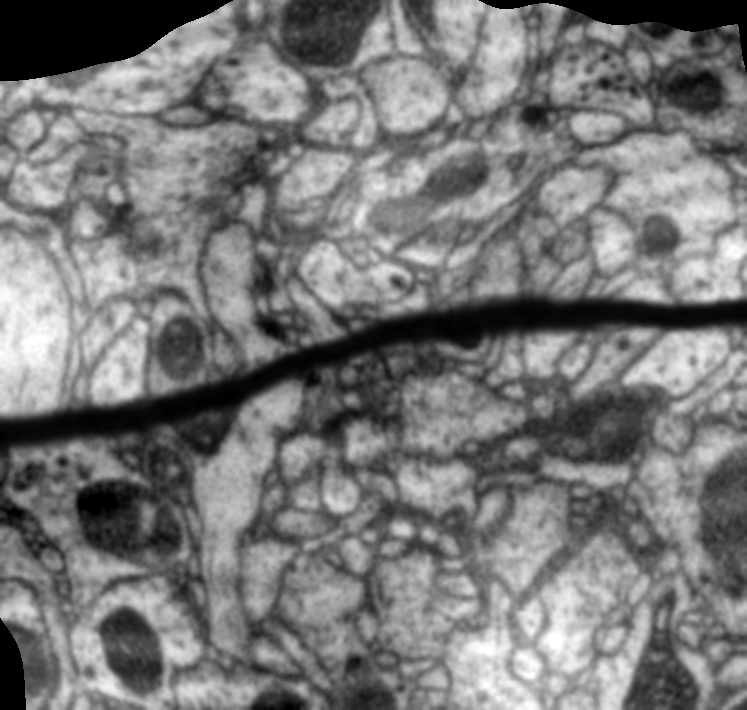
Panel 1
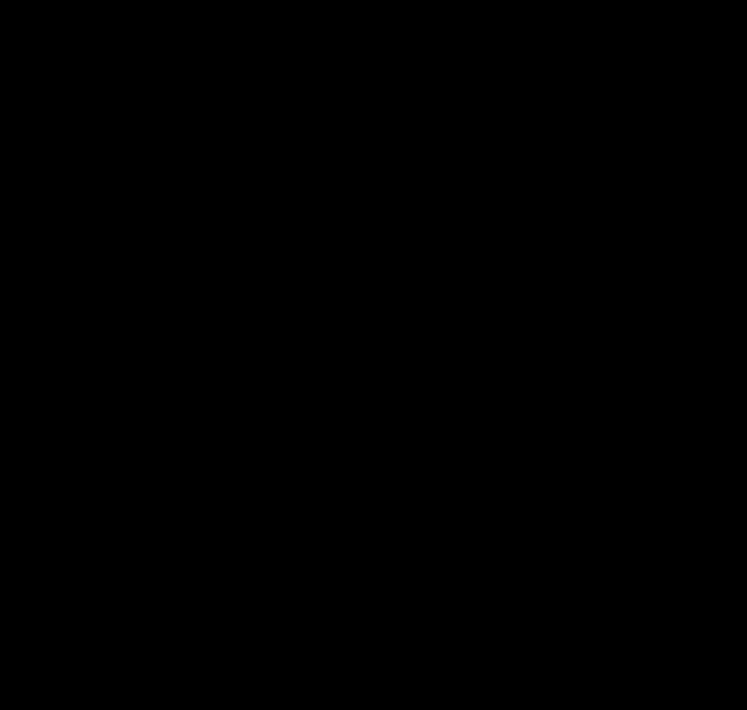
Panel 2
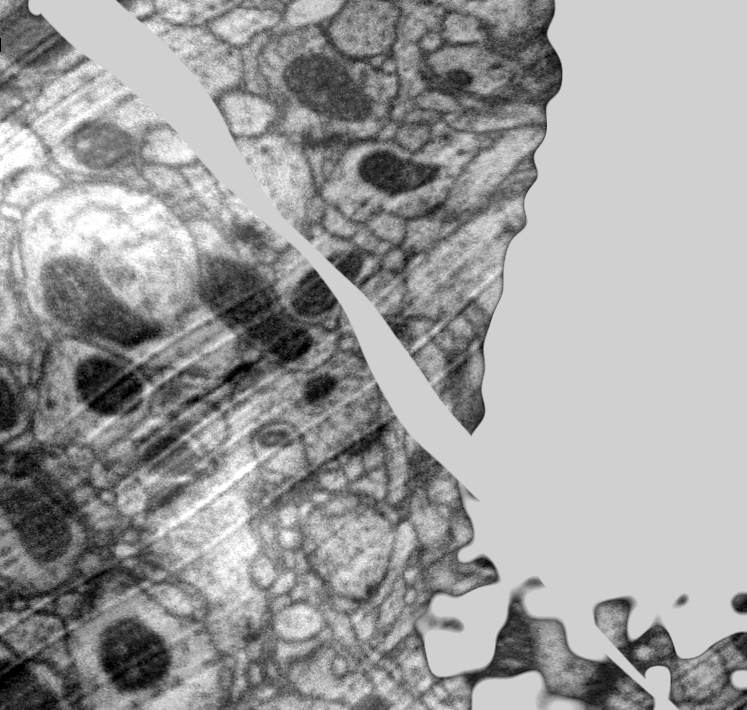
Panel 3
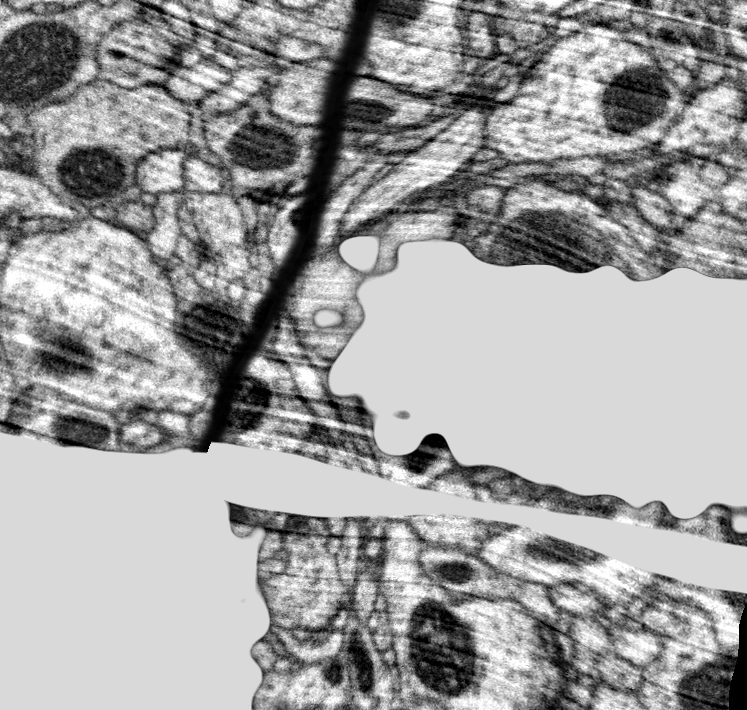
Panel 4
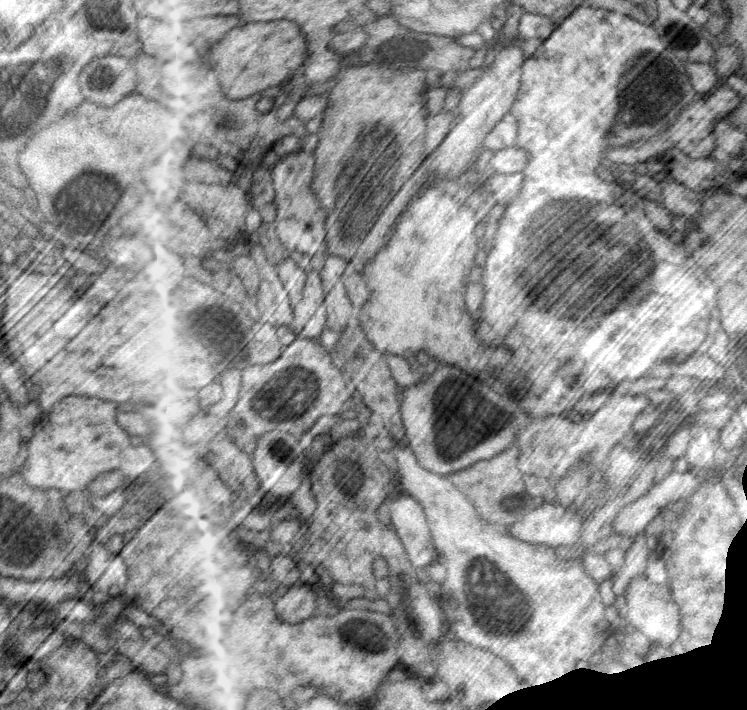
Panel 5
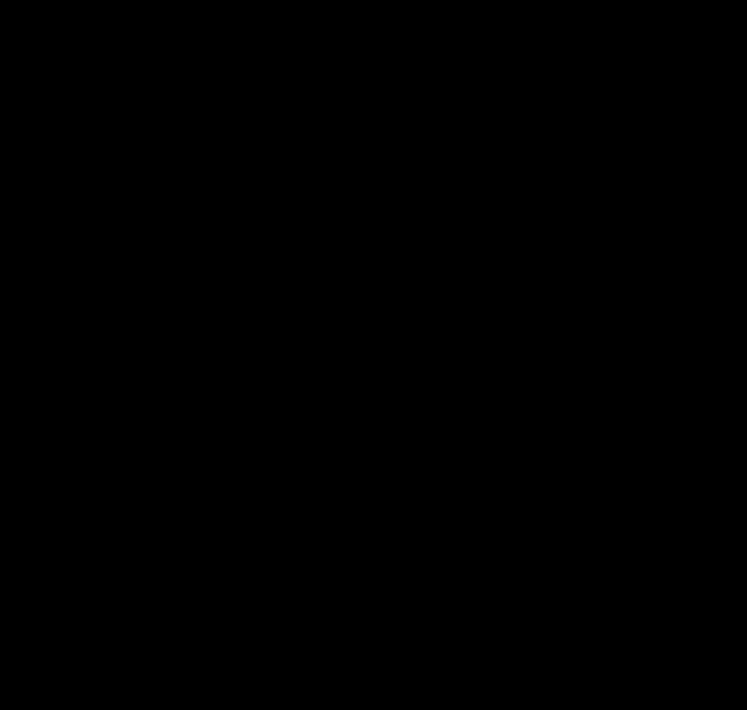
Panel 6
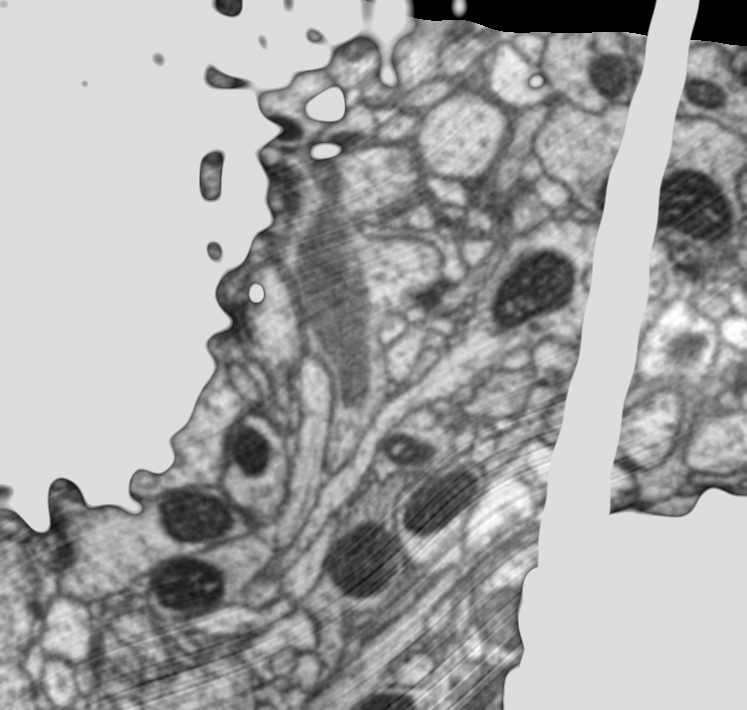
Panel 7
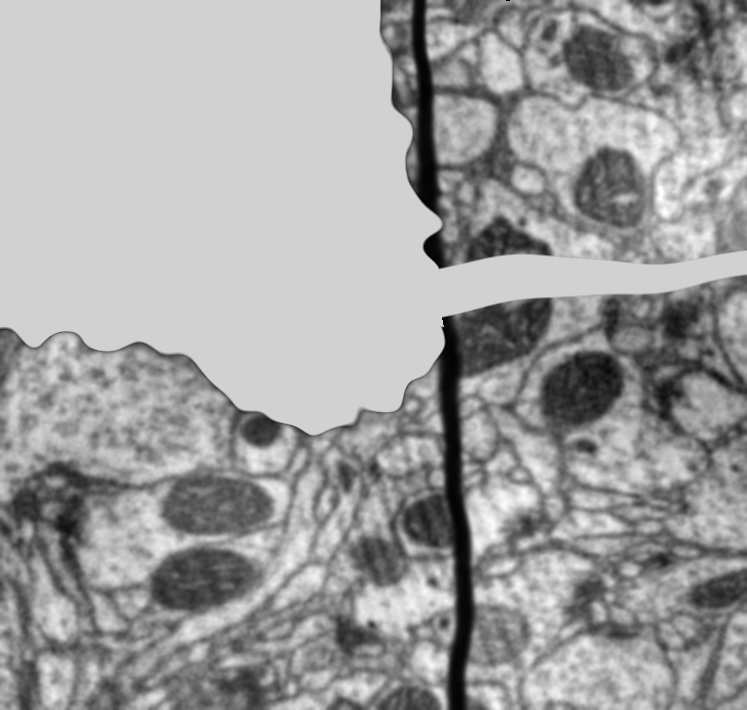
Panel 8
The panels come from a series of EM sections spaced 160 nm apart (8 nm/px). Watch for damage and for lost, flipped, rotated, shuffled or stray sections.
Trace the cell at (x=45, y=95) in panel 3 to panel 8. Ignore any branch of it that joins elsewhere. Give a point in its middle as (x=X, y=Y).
(x=601, y=161)

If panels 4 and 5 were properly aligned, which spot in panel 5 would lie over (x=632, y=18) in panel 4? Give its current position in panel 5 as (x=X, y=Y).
(x=640, y=8)

